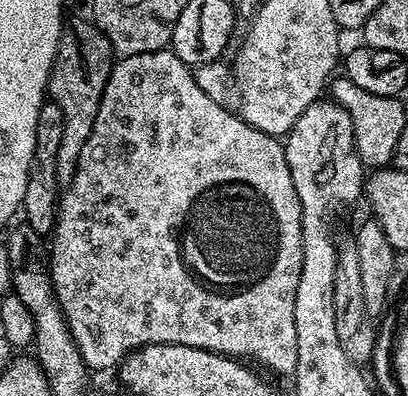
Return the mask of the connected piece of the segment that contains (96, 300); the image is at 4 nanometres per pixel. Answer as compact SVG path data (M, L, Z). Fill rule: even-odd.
M172 49L143 52L135 56L121 56L113 63L113 71L103 88L95 128L83 144L79 164L71 184L60 195L57 222L53 225L49 271L63 316L71 328L71 336L90 371L120 367L125 357L141 346L151 344L183 344L203 348L227 358L262 362L277 374L292 375L299 360L299 336L295 336L295 292L299 288L299 272L303 268L303 228L301 205L291 181L291 168L287 164L285 147L274 135L259 132L248 126L240 113L228 110L228 105L211 100L195 80L193 70ZM193 198L193 246L187 251L189 270L185 267L180 245L173 246L173 226L181 222L185 206Z

